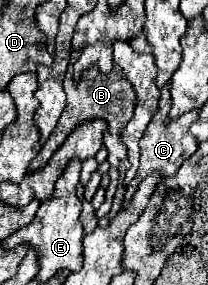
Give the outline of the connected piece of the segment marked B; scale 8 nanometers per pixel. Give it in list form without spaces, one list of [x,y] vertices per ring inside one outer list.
[[[71,61],[69,73],[65,75],[63,89],[67,93],[65,111],[63,111],[55,131],[49,135],[49,139],[45,141],[45,145],[41,147],[37,157],[31,161],[29,171],[37,171],[39,167],[43,167],[77,125],[81,125],[87,119],[107,119],[109,127],[105,129],[105,147],[109,151],[109,163],[113,167],[117,167],[121,175],[125,175],[125,171],[129,169],[129,161],[127,161],[127,147],[121,141],[121,131],[133,117],[133,107],[137,105],[137,95],[133,95],[133,85],[129,83],[129,79],[125,79],[125,75],[121,75],[121,71],[117,71],[117,65],[115,65],[113,71],[109,71],[109,75],[101,75],[101,71],[97,71],[97,67],[89,67],[89,71],[85,71],[85,75],[79,81],[75,81],[73,79],[73,61]]]

